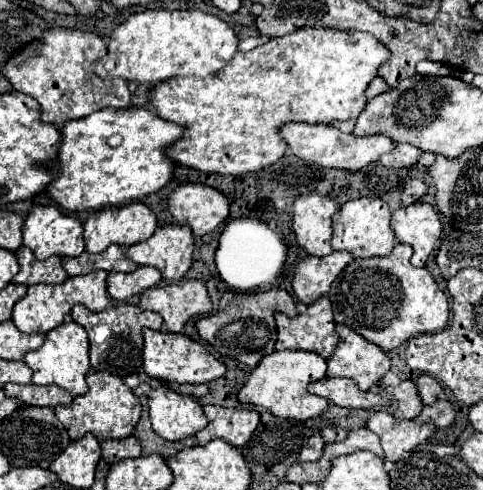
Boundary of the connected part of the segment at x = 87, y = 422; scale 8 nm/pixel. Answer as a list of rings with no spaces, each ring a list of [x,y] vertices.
[[[93,371],[87,375],[89,391],[73,399],[71,405],[55,407],[55,417],[63,423],[69,437],[75,441],[85,433],[95,435],[99,441],[103,439],[125,439],[133,433],[139,417],[141,417],[141,401],[139,397],[123,383],[121,377],[111,375],[107,371]]]

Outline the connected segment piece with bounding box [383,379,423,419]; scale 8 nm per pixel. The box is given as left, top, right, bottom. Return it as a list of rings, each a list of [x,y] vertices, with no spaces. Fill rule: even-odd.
[[[411,379],[401,381],[395,387],[387,387],[387,385],[383,385],[383,387],[397,401],[397,409],[393,413],[397,419],[415,419],[421,413],[423,403],[421,403],[421,399],[417,395],[417,387]]]

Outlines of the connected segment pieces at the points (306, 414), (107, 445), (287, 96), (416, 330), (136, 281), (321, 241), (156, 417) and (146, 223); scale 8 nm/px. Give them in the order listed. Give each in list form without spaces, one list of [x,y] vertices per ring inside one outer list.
[[[273,351],[259,361],[259,365],[251,371],[247,381],[237,393],[239,403],[265,407],[271,415],[281,419],[311,419],[321,415],[327,409],[327,401],[323,397],[307,393],[307,385],[319,381],[327,375],[327,363],[323,357],[309,351]]]
[[[133,437],[133,443],[131,443],[131,441],[103,441],[103,443],[101,443],[101,457],[103,457],[109,465],[115,465],[119,459],[141,457],[139,439]]]
[[[297,29],[283,37],[273,37],[249,53],[237,53],[231,65],[215,77],[173,77],[159,83],[149,99],[161,119],[183,125],[183,137],[167,149],[167,157],[175,163],[199,169],[205,173],[243,175],[273,165],[285,153],[285,141],[279,137],[279,127],[289,121],[327,123],[333,119],[357,119],[367,99],[365,89],[377,75],[377,69],[389,59],[389,51],[369,33],[335,31],[335,29]]]
[[[403,243],[395,245],[385,257],[353,259],[329,291],[335,323],[347,325],[383,351],[397,349],[415,335],[441,331],[449,319],[449,299],[429,271],[425,267],[413,267],[409,259],[411,247]]]
[[[137,267],[133,273],[109,273],[107,293],[115,301],[127,301],[133,295],[141,295],[145,289],[155,287],[159,281],[159,269],[151,267]]]
[[[319,193],[299,195],[293,203],[293,231],[295,241],[309,255],[331,253],[331,215],[339,209],[335,201]]]
[[[161,383],[149,393],[149,417],[155,433],[167,441],[181,441],[207,425],[201,405],[193,397],[179,395]]]
[[[135,201],[129,205],[121,205],[121,207],[109,207],[109,209],[93,211],[89,215],[89,219],[83,223],[83,229],[85,229],[83,235],[85,235],[87,253],[101,253],[113,243],[121,245],[121,247],[129,247],[129,245],[147,241],[157,229],[157,219],[155,219],[155,213],[147,205]]]

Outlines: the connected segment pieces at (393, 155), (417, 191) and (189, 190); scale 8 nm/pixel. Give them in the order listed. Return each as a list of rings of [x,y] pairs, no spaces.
[[[395,143],[395,149],[391,153],[385,153],[383,157],[379,157],[379,163],[385,165],[385,167],[395,167],[395,169],[401,169],[401,167],[411,167],[417,163],[417,157],[421,155],[423,151],[419,151],[417,147],[413,145],[407,145],[407,143]]]
[[[407,179],[405,187],[401,191],[401,205],[409,205],[415,203],[419,197],[423,197],[427,193],[427,185],[421,179]]]
[[[183,183],[169,193],[169,213],[179,225],[189,225],[193,235],[207,235],[229,215],[229,201],[213,187]]]

